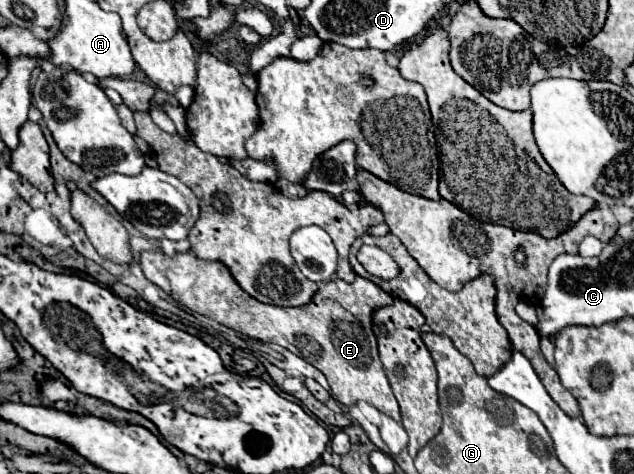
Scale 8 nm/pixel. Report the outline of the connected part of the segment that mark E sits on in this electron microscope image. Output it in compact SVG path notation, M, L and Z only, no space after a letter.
M144 252L140 264L150 282L160 286L166 294L192 312L208 316L250 338L280 344L316 366L328 378L332 398L336 402L352 406L364 400L400 422L400 406L378 358L378 346L370 318L372 310L392 304L394 298L374 282L362 276L356 276L354 282L334 278L322 284L308 304L298 308L280 308L262 304L248 296L222 262L206 262L192 252L176 254L172 258L162 252Z

